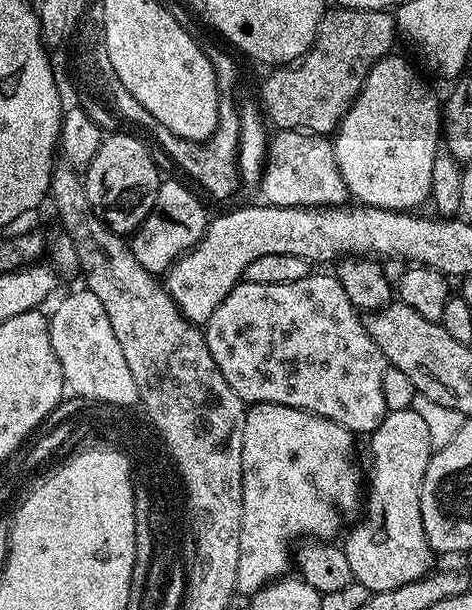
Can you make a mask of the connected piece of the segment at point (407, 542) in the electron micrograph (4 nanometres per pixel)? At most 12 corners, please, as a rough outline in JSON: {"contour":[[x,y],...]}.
{"contour":[[414,408],[373,435],[363,522],[345,543],[376,594],[430,574],[421,524],[433,453]]}

